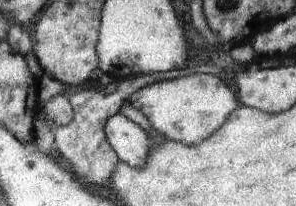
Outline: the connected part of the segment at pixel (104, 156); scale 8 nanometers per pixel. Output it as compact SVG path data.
M218 62L212 65L197 63L195 66L186 67L183 69L172 69L171 71L159 71L159 73L151 73L149 75L138 75L134 78L126 78L119 82L117 90L108 95L98 92L93 89L87 89L73 93L69 97L74 116L71 123L66 126L57 126L53 124L45 115L43 117L55 127L55 139L53 143L54 153L67 165L69 170L73 172L85 184L97 185L103 187L107 180L110 179L113 173L113 168L116 166L118 155L107 141L104 125L109 116L118 114L121 111L121 106L128 101L129 94L143 86L160 82L163 80L172 80L178 77L184 77L191 74L213 74L217 75L222 71L222 67Z

